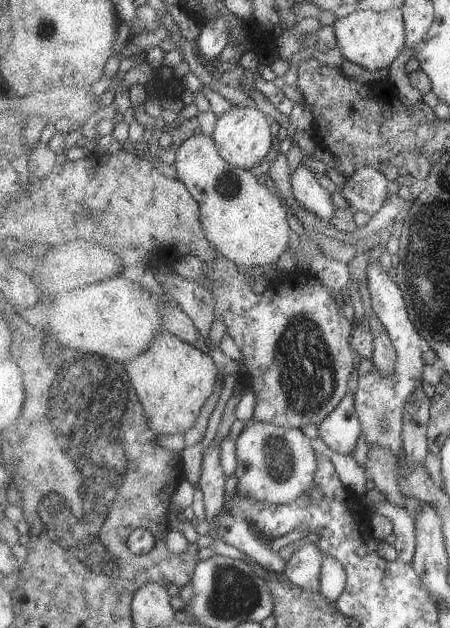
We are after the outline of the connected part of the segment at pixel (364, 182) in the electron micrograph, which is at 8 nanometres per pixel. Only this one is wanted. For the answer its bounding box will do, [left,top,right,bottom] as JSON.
[342,167,392,216]

